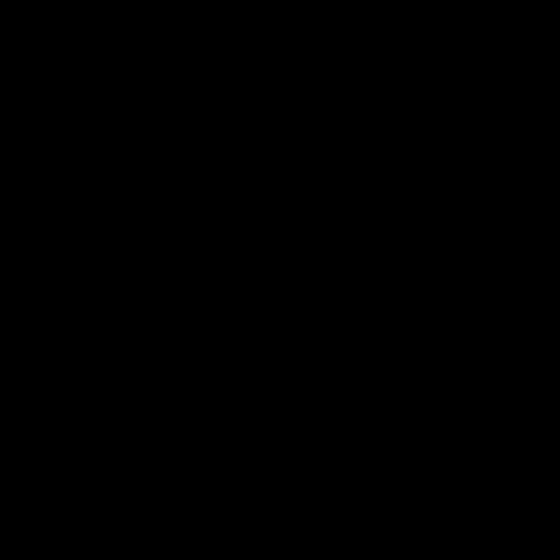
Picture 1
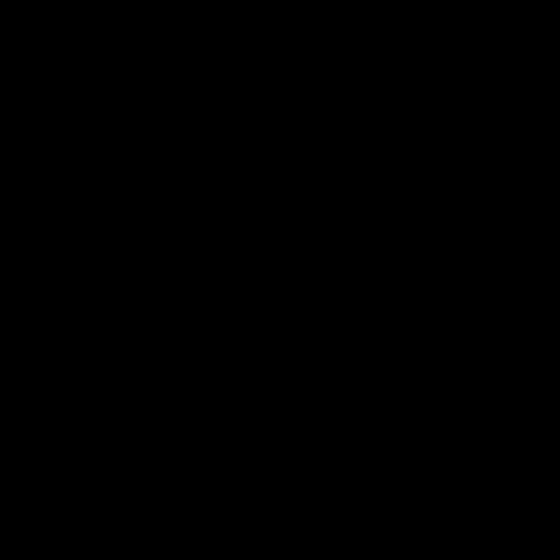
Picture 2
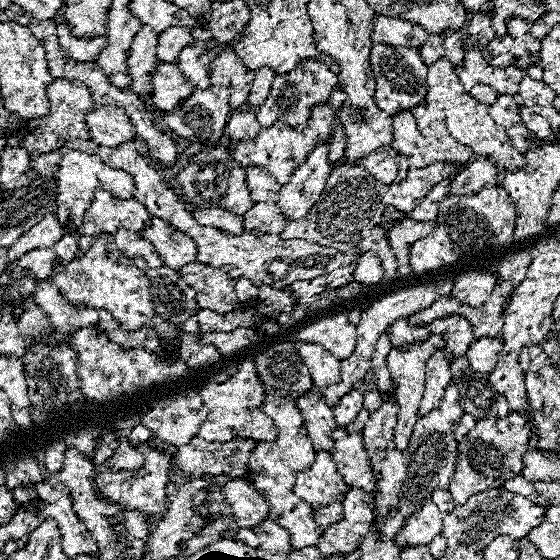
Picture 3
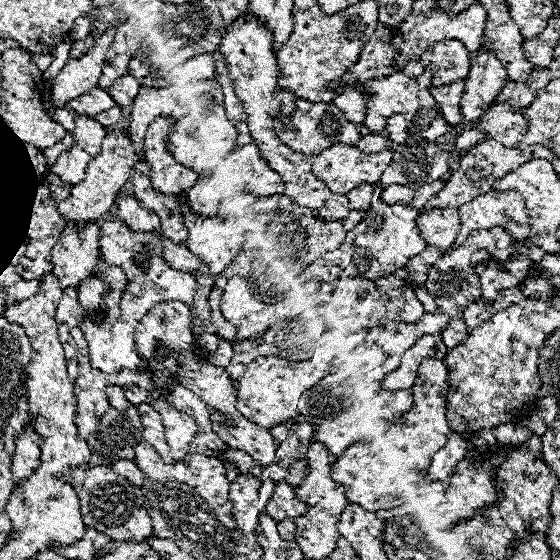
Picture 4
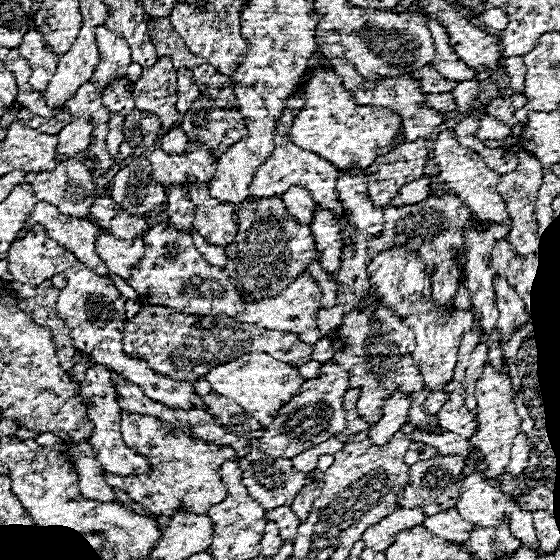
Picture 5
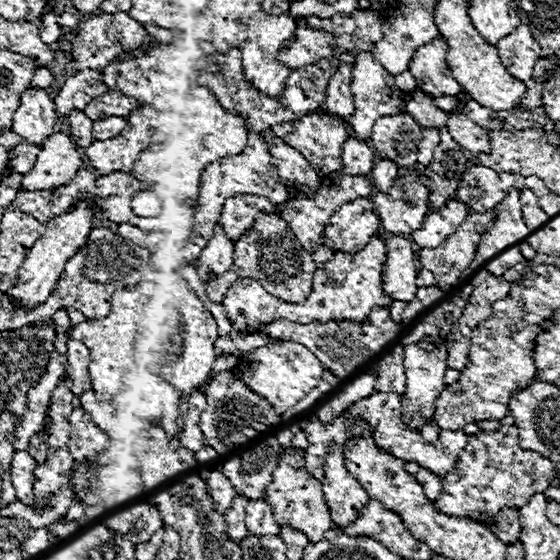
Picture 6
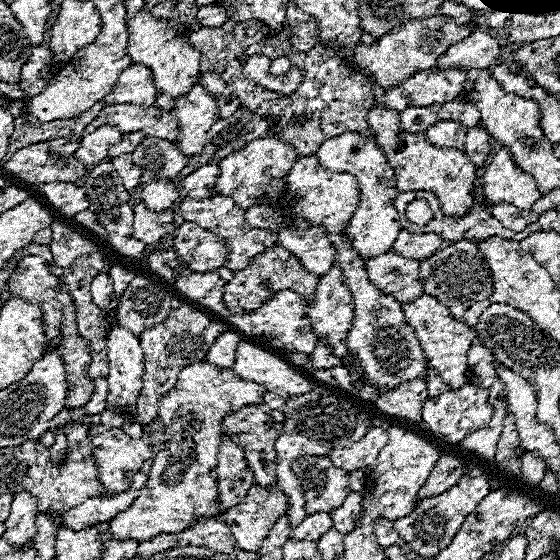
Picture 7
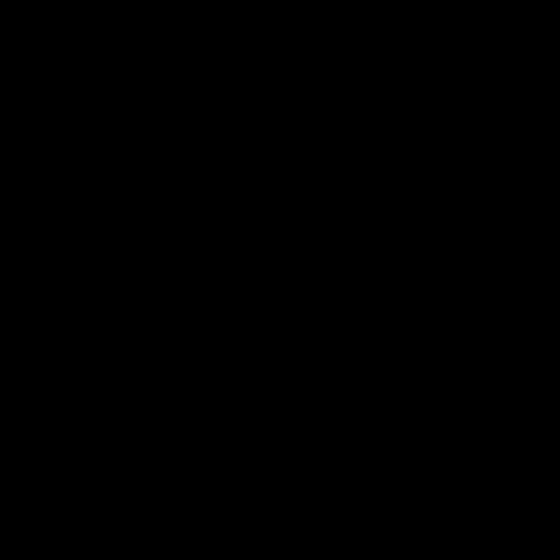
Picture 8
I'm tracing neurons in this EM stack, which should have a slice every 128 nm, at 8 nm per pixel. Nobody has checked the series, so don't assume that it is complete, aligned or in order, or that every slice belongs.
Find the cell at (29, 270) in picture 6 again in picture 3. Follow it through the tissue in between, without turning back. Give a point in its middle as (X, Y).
(469, 124)

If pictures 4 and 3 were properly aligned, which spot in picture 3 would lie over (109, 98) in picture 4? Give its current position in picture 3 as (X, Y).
(492, 46)

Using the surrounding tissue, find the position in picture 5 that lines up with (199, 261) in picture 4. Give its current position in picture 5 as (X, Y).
(351, 236)

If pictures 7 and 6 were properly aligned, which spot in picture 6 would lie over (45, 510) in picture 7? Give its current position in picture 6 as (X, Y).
(516, 514)

